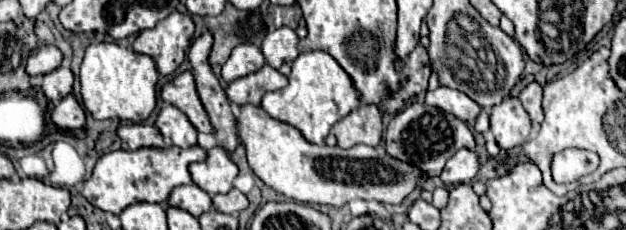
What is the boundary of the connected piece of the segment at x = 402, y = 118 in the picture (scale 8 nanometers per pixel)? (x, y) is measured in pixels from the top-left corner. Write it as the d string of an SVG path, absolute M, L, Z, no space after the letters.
M414 102L402 108L388 124L384 140L386 140L386 152L390 156L398 160L414 162L426 174L426 178L440 174L442 166L454 154L454 150L458 150L458 146L474 148L474 136L464 120L422 102Z

